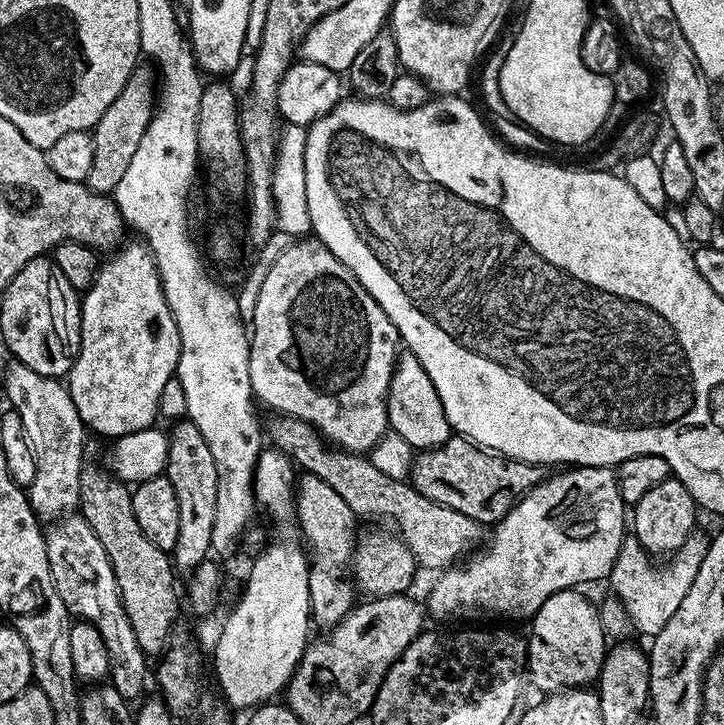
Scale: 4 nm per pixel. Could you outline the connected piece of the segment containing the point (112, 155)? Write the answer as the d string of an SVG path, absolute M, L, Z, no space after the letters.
M137 66L130 74L126 86L122 86L122 94L118 94L118 98L114 98L114 102L106 106L106 114L102 114L96 127L91 129L94 159L86 183L88 188L99 196L115 193L118 182L122 182L122 177L130 167L139 144L142 143L142 134L146 134L146 126L150 126L158 107L158 76L153 72L144 66Z

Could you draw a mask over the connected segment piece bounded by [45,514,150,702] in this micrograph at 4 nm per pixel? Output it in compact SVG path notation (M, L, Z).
M69 514L63 517L56 527L58 530L49 529L45 533L45 540L51 576L55 580L59 597L73 617L95 624L98 628L103 641L106 642L109 681L125 700L134 702L143 692L146 676L148 674L149 677L150 674L150 668L146 666L148 656L138 644L134 628L130 626L105 547L82 515Z

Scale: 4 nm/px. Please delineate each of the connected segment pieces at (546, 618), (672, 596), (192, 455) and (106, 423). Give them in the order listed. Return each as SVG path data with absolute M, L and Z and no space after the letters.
M567 588L566 590L562 590L558 594L550 594L550 598L546 598L546 602L542 602L542 606L538 609L535 616L532 617L530 621L530 627L532 627L532 633L527 633L526 639L528 641L528 662L526 665L527 675L530 677L531 683L532 680L537 684L538 687L541 688L541 693L544 694L560 694L565 690L575 690L577 688L583 688L585 686L591 685L593 682L599 681L600 678L600 667L604 664L604 657L606 655L606 643L604 644L604 640L606 641L606 633L604 627L602 626L602 622L600 621L600 609L594 603L591 604L590 601L587 600L586 597L583 596L583 591Z
M693 534L672 553L667 562L661 563L664 564L661 568L655 568L652 565L653 557L635 538L625 539L612 567L610 585L616 591L613 592L615 599L622 602L637 633L640 631L645 638L651 638L658 634L658 630L662 630L662 626L666 626L666 622L670 622L674 610L678 610L682 598L686 598L686 590L690 590L690 585L694 583L698 566L702 566L702 558L706 558L707 549L708 540Z
M190 419L177 420L171 425L168 432L166 475L174 486L178 498L178 542L175 548L171 549L170 556L177 573L190 574L200 563L209 559L212 552L210 534L214 534L214 518L218 510L218 470L214 466L214 454L210 454L210 446L206 446L206 438L202 438L202 430L198 430L198 426L194 426L194 422Z
M143 242L132 244L128 249L116 250L111 253L109 260L105 259L100 268L96 271L96 281L90 285L87 292L83 293L82 303L80 306L80 353L74 362L74 366L69 370L66 377L66 387L70 398L74 398L74 406L82 418L85 429L89 433L97 432L100 436L115 438L134 434L138 430L146 430L153 427L158 420L158 398L162 395L162 389L165 388L166 382L173 380L176 374L176 363L180 357L180 339L178 338L178 326L174 322L174 314L166 302L166 294L162 290L160 275L156 269L156 259L153 258L152 252L148 245Z

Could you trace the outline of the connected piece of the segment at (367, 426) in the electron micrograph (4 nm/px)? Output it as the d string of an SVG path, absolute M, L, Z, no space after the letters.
M300 238L278 257L277 261L270 266L270 272L266 275L266 280L262 285L262 290L258 293L256 305L254 306L254 316L250 323L250 382L252 383L253 397L261 405L265 404L268 408L273 408L273 413L282 416L293 416L310 426L314 426L316 431L328 441L329 444L346 452L357 454L371 453L372 447L383 440L389 431L387 416L388 387L391 386L391 378L395 373L397 357L402 351L402 341L394 322L386 318L386 310L370 298L370 294L354 278L321 240L315 238Z

